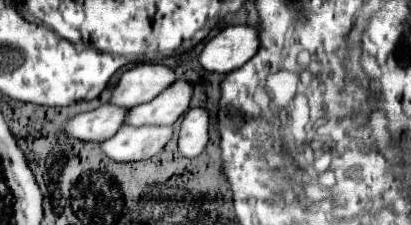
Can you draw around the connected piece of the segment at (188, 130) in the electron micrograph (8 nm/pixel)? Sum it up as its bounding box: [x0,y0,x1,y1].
[179,109,209,157]

